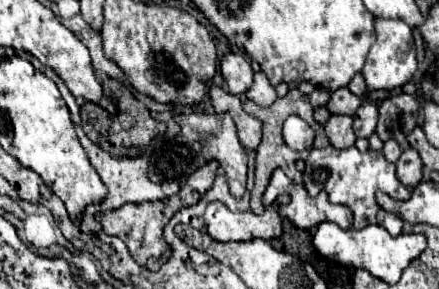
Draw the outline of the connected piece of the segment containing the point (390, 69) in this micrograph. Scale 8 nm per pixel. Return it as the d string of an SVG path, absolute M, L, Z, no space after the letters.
M376 20L376 36L378 40L368 52L366 64L362 68L362 76L366 80L368 90L394 90L412 78L416 72L416 46L412 36L412 26L402 20Z

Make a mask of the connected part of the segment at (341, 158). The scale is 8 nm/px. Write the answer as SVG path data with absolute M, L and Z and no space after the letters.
M326 146L320 150L312 150L310 156L306 158L306 168L304 168L304 186L310 196L316 196L322 192L322 188L328 192L328 198L332 204L344 204L352 210L354 214L354 228L364 228L370 224L378 224L378 212L380 206L376 204L374 194L386 192L392 198L398 198L398 188L402 186L396 178L396 166L386 162L382 152L366 150L358 152L354 146L346 150L338 150L334 146Z

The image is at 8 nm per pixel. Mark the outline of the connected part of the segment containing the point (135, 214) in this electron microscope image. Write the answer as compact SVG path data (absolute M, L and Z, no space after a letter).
M168 200L166 202L146 202L142 206L122 206L112 212L98 214L98 222L102 224L104 232L110 236L118 236L130 250L130 256L144 268L148 270L158 270L170 256L170 248L162 236L164 224L172 214L168 212Z

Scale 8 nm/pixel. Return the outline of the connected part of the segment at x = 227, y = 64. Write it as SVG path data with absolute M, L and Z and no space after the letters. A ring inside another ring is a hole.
M234 52L226 54L220 62L220 70L230 94L244 94L252 86L252 66L244 56Z

